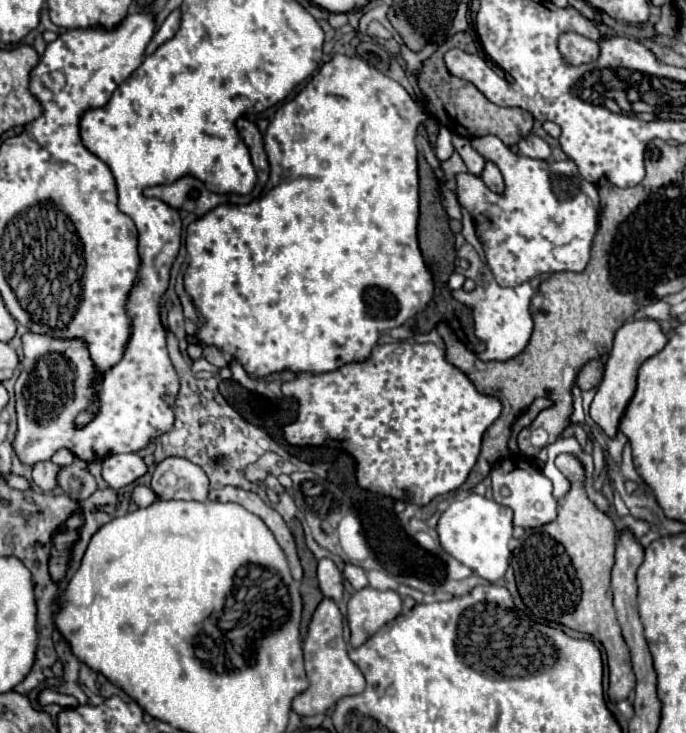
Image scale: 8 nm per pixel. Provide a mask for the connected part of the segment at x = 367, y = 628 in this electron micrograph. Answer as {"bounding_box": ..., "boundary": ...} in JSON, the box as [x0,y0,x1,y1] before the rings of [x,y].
{"bounding_box":[347,587,403,645],"boundary":[[[371,587],[355,591],[347,603],[351,645],[363,645],[381,625],[399,615],[401,605],[403,601],[397,591],[377,591]]]}

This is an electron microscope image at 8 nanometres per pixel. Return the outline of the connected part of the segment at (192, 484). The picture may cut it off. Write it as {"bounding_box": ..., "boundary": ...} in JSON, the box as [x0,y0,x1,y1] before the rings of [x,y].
{"bounding_box":[151,457,209,501],"boundary":[[[167,457],[157,463],[151,489],[159,499],[205,501],[209,493],[209,479],[199,465],[183,457]]]}

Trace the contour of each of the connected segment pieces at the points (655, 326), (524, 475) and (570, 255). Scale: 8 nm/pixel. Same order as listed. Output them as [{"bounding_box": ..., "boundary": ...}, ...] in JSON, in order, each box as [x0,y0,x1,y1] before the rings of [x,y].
[{"bounding_box":[591,319,667,437],"boundary":[[[631,319],[625,321],[617,333],[615,333],[615,341],[613,341],[613,349],[609,355],[609,361],[605,365],[605,375],[603,381],[599,385],[599,391],[591,403],[591,419],[609,435],[613,437],[619,429],[619,419],[625,411],[625,407],[629,405],[635,387],[637,387],[637,369],[641,367],[643,361],[647,361],[649,357],[657,355],[663,347],[667,345],[667,335],[661,329],[661,325],[655,319]]]},{"bounding_box":[489,459,557,529],"boundary":[[[505,459],[499,467],[495,467],[489,474],[493,499],[499,505],[505,505],[513,511],[513,525],[523,529],[541,527],[557,517],[557,499],[553,497],[551,481],[531,467],[525,459]]]},{"bounding_box":[457,135,599,287],"boundary":[[[486,135],[483,137],[477,137],[471,139],[471,144],[480,144],[480,148],[485,148],[485,152],[490,152],[490,158],[497,158],[497,167],[505,179],[505,191],[503,195],[497,195],[493,191],[489,191],[485,187],[485,183],[471,175],[471,173],[461,173],[457,175],[457,195],[459,195],[459,203],[473,215],[473,219],[477,221],[477,235],[479,235],[479,241],[483,243],[483,249],[487,253],[487,265],[489,269],[493,271],[495,275],[495,281],[501,285],[501,287],[513,287],[513,285],[521,285],[537,275],[545,275],[545,273],[557,273],[557,271],[583,271],[589,263],[589,253],[591,253],[591,243],[593,243],[593,237],[597,233],[597,223],[599,223],[599,195],[597,195],[597,187],[589,181],[585,181],[581,175],[577,175],[577,165],[567,159],[567,161],[537,161],[537,159],[531,159],[531,157],[523,157],[523,155],[517,155],[513,153],[507,145],[503,145],[503,141],[495,135]]]}]

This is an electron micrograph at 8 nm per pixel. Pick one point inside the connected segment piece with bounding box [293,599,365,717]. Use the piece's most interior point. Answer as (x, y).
(332, 675)

